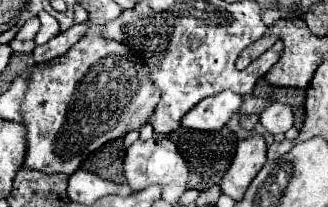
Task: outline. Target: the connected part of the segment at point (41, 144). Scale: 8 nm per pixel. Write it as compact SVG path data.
M101 26L89 28L87 34L65 54L65 58L63 58L57 66L49 68L49 70L43 70L43 72L37 72L37 74L33 74L33 76L29 78L29 92L27 92L25 100L23 100L23 118L25 118L23 124L25 124L25 128L27 128L27 156L25 156L25 166L27 166L27 168L47 170L47 174L55 174L55 172L73 174L73 172L79 168L79 164L81 164L91 152L95 152L99 146L103 146L103 144L109 142L109 140L115 140L115 138L125 136L125 134L127 134L129 130L133 130L133 128L139 130L141 126L145 126L145 124L147 124L147 118L149 118L147 114L151 114L151 112L155 110L155 106L157 106L157 102L159 102L159 90L151 84L151 78L149 78L149 72L147 72L145 64L143 64L137 56L133 56L127 46L123 46L123 44L119 44L119 42L113 42L113 40L105 40L105 38L101 38L99 32L101 32Z

